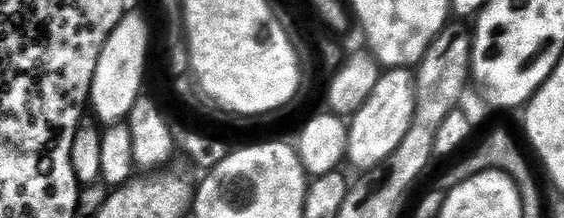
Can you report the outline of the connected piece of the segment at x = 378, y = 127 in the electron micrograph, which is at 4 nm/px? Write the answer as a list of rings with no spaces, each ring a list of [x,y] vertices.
[[[393,68],[384,71],[379,77],[377,86],[373,86],[373,94],[369,94],[369,98],[365,102],[365,106],[361,106],[361,110],[350,117],[349,127],[347,129],[347,154],[346,159],[351,160],[351,164],[355,168],[363,168],[359,170],[370,170],[378,168],[388,160],[399,146],[401,140],[409,134],[411,123],[413,122],[413,110],[415,109],[415,76],[406,68]]]

